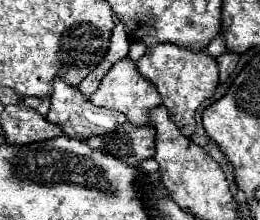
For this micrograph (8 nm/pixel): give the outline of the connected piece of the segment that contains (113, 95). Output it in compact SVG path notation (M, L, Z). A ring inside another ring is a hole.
M127 57L127 59L121 59L119 63L115 63L115 67L109 69L109 73L103 77L103 83L99 85L95 95L91 95L89 101L97 107L121 111L131 125L143 127L143 125L149 125L149 111L153 107L161 105L161 95L157 93L157 89L147 79L143 79L139 75L135 63Z

